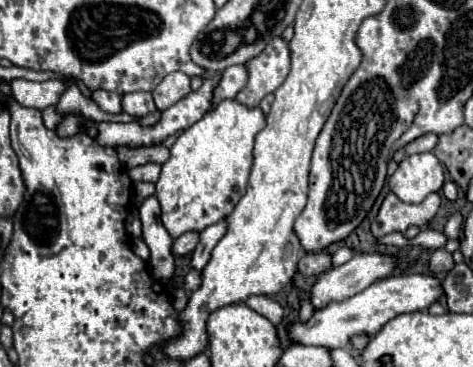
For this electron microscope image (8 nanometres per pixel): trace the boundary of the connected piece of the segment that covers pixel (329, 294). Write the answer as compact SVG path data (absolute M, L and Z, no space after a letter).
M353 255L345 265L333 267L319 275L315 285L311 287L311 305L315 309L323 309L329 301L345 301L373 281L389 277L395 269L395 261L383 255Z

